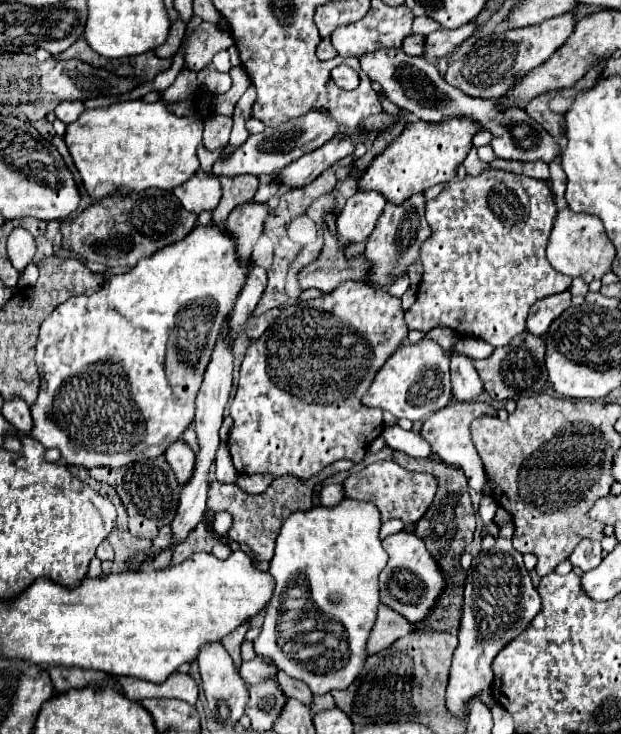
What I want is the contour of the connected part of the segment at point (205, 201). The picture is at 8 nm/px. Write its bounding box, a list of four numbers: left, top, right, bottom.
[174,172,222,214]

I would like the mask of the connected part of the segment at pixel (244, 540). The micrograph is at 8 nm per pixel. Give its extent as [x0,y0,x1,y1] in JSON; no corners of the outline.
[208,460,354,562]

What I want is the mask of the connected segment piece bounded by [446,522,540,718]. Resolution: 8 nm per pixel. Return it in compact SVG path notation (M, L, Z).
M504 522L498 526L500 534L496 546L488 552L480 552L468 568L464 584L464 612L460 620L458 646L454 650L450 678L446 686L446 708L456 718L466 718L468 702L492 686L492 660L502 646L520 632L526 630L534 614L540 610L540 596L532 586L530 574L524 568L522 554L512 546L514 526Z

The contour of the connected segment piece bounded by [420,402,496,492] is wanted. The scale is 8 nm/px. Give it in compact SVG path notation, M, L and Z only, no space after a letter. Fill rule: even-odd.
M452 402L446 408L434 412L420 428L420 434L430 444L432 454L436 454L446 464L462 468L464 476L468 478L468 486L478 490L478 492L482 492L482 488L484 488L486 472L484 472L480 456L478 456L478 452L474 448L474 442L470 438L470 424L480 414L496 414L496 410L486 402Z

